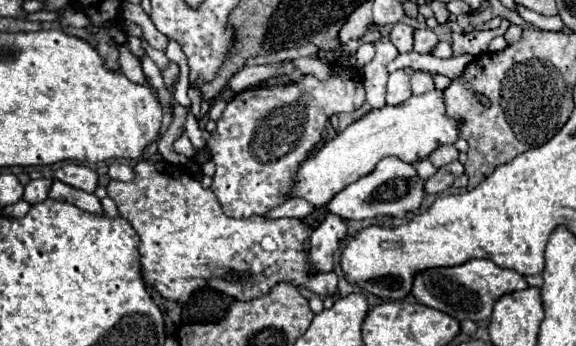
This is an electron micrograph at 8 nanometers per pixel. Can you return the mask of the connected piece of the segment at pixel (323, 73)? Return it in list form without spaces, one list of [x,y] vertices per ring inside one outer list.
[[[301,57],[301,59],[294,59],[293,63],[296,69],[289,78],[294,82],[299,81],[301,76],[306,74],[316,75],[321,80],[327,79],[331,74],[330,65],[316,57]]]

